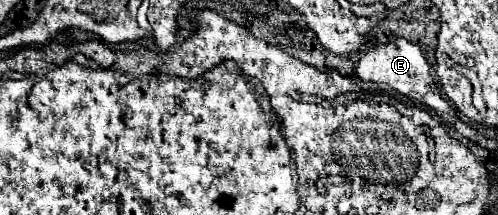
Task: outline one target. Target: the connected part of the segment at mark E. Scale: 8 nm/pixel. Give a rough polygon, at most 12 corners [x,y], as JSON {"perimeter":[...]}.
{"perimeter":[[370,45],[356,67],[444,121],[454,107],[440,95],[418,45]]}

